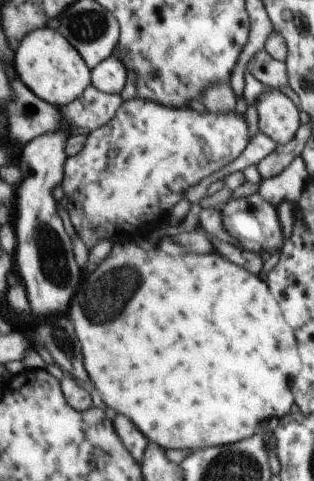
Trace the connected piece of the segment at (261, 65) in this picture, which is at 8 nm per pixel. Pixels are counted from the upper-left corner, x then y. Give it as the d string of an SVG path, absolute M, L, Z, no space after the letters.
M266 50L258 51L247 63L247 69L265 86L272 88L290 87L285 62L270 57Z

